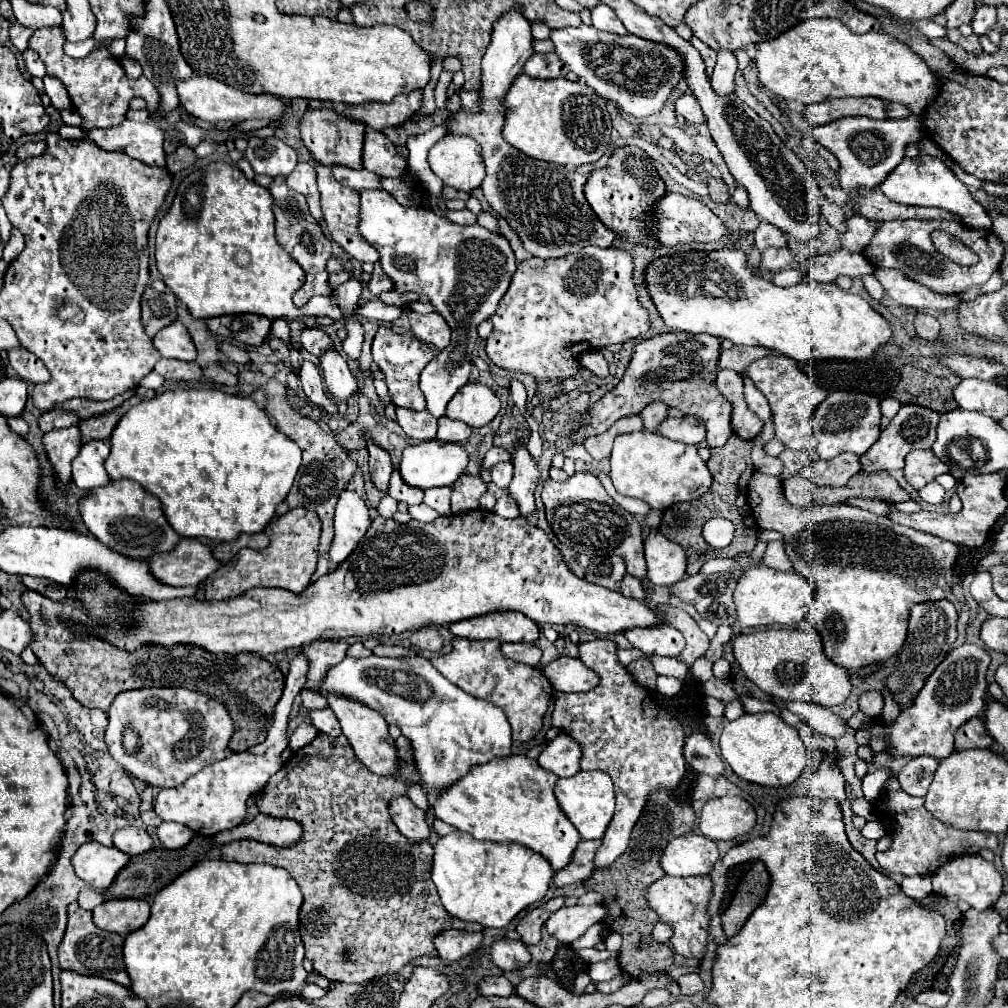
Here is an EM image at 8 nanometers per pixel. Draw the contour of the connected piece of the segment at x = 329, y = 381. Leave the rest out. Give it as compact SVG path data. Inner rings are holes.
M333 346L321 352L319 368L323 370L327 392L333 394L337 402L347 400L357 390L357 382L353 380L347 368L347 362L341 358L341 354Z

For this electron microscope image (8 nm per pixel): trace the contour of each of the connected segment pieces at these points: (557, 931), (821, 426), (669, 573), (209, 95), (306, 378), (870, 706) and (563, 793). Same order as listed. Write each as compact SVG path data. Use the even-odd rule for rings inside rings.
M599 904L597 906L571 906L571 908L563 906L549 916L549 920L545 922L545 928L553 938L557 938L563 944L569 944L577 940L579 936L583 936L587 928L601 922L603 916L605 916L605 908Z
M835 390L831 392L815 410L813 414L813 428L817 438L817 452L821 458L833 458L841 452L865 454L871 446L871 438L879 438L881 434L881 410L879 398L865 394L865 392L845 392Z
M651 530L645 540L647 580L655 586L673 586L685 576L685 552L659 530Z
M193 76L187 80L181 80L175 84L177 94L179 94L179 104L191 114L197 116L205 122L221 122L221 120L247 120L247 118L267 118L271 122L279 122L283 118L285 104L271 96L271 94L247 94L237 88L231 88L215 78L203 78L203 76Z
M305 360L303 366L301 366L301 378L299 380L301 380L301 388L303 388L305 396L307 396L307 400L313 406L325 410L327 414L337 414L337 402L327 396L317 364Z
M866 693L859 698L859 708L867 714L867 716L873 716L877 718L883 710L883 696L879 693Z
M577 772L571 778L559 778L555 784L555 798L565 812L565 816L573 822L573 826L579 830L583 840L597 840L603 838L615 808L615 794L613 794L613 782L603 772Z

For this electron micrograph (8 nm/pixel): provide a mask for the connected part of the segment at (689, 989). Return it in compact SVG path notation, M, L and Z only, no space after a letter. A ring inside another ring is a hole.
M687 972L687 974L679 976L679 978L677 978L677 984L679 984L679 988L681 988L681 994L685 994L685 996L703 990L703 980L701 980L699 974L695 974L695 972Z

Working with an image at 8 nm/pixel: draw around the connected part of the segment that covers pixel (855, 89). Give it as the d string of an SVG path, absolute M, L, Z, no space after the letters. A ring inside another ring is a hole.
M831 18L805 20L775 40L755 44L755 68L759 72L761 84L775 96L783 100L797 100L805 106L819 104L829 98L847 96L879 96L889 102L901 102L913 110L915 116L923 116L931 100L941 92L939 78L929 70L925 60L911 50L899 38L885 32L855 34L847 26Z

